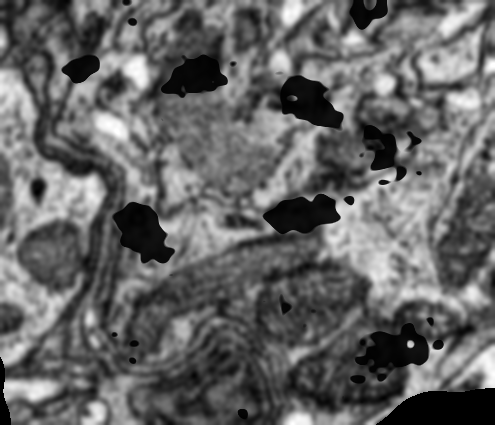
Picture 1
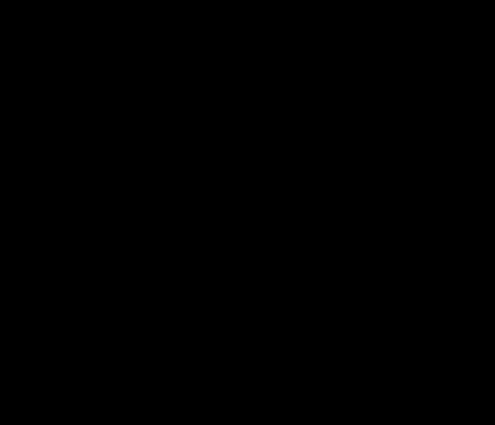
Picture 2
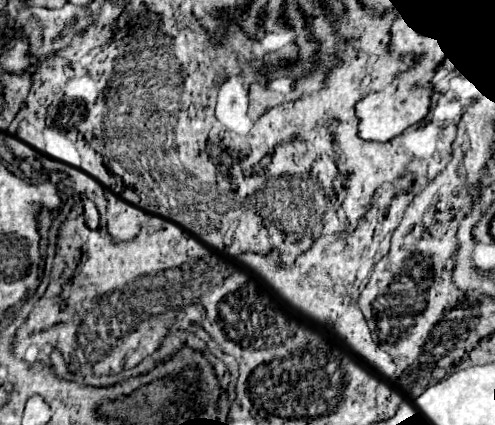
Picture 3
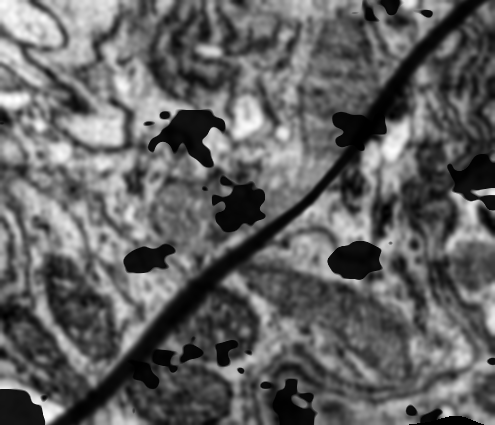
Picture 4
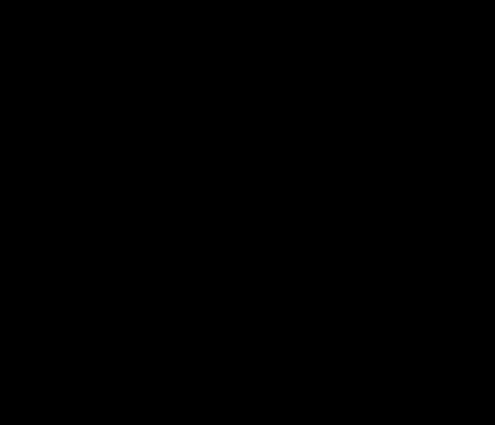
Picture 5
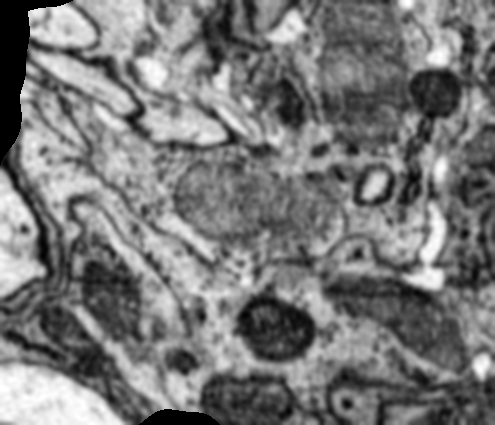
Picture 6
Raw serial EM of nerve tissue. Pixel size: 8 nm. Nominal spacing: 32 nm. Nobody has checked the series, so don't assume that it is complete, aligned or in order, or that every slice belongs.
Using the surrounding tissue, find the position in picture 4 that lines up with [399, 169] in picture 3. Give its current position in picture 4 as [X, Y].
[79, 177]

